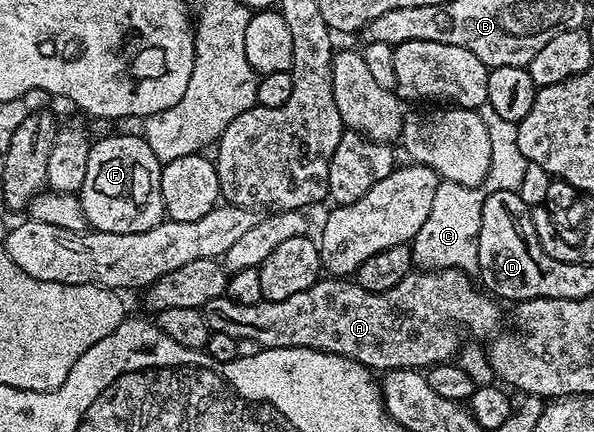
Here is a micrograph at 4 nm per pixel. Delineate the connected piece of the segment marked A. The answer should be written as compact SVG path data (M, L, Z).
M433 269L407 273L390 291L366 291L352 279L321 279L314 287L290 295L281 301L260 300L253 305L235 302L228 296L210 299L203 307L204 318L213 333L230 335L241 343L253 341L253 346L268 351L283 351L302 347L323 353L333 353L354 359L373 371L389 369L427 370L433 365L451 362L462 348L460 332L465 329L476 337L491 338L501 328L497 298L489 295L469 274L461 269Z

